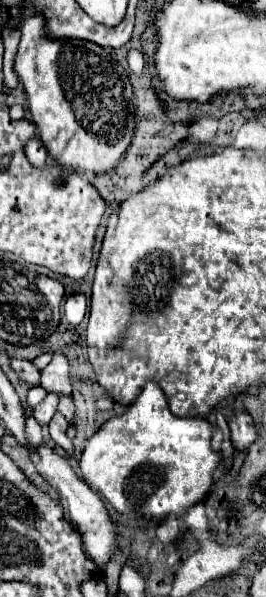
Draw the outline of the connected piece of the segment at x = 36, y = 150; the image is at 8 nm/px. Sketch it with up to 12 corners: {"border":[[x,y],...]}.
{"border":[[41,140],[27,144],[27,156],[33,166],[43,168],[49,160]]}

